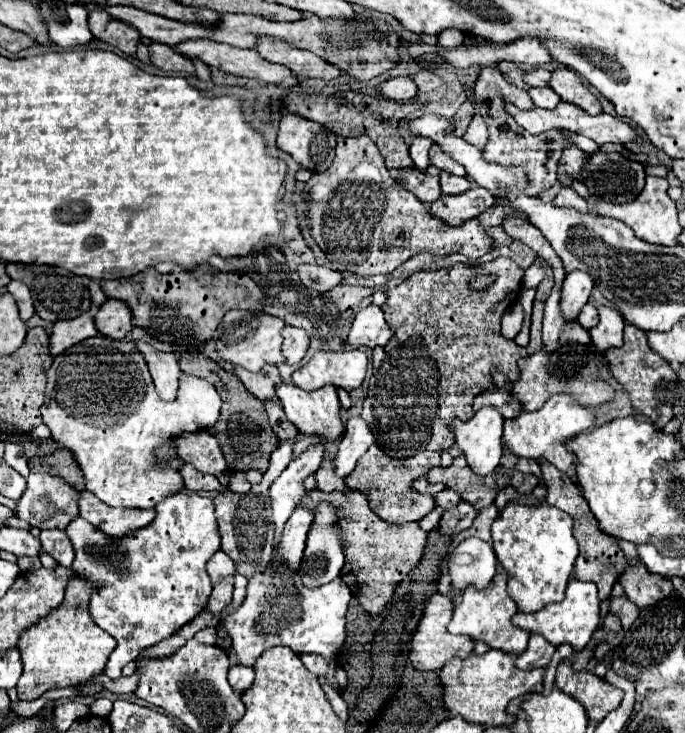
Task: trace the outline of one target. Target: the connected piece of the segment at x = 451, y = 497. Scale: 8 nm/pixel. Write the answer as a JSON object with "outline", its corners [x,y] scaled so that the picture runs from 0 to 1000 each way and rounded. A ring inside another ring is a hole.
{"outline":[[[645,668],[645,671],[639,671],[639,674],[634,677],[634,685],[636,685],[636,690],[654,696],[654,693],[663,693],[663,690],[672,685],[672,679],[669,679],[669,674],[663,674],[660,668]]]}

